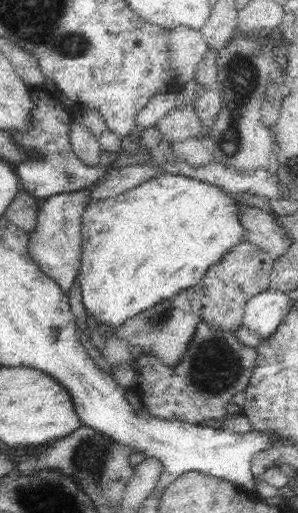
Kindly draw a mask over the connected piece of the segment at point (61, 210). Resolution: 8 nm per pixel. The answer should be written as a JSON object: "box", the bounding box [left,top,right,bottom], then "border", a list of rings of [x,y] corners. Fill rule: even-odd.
{"box":[29,163,117,297],"border":[[[114,163],[103,165],[105,174],[99,177],[93,186],[83,188],[79,191],[61,193],[49,197],[41,205],[36,219],[36,226],[29,233],[29,253],[37,267],[47,277],[57,282],[63,294],[68,297],[73,282],[78,279],[80,273],[80,259],[82,256],[82,213],[91,202],[92,189],[105,177],[117,170]]]}

